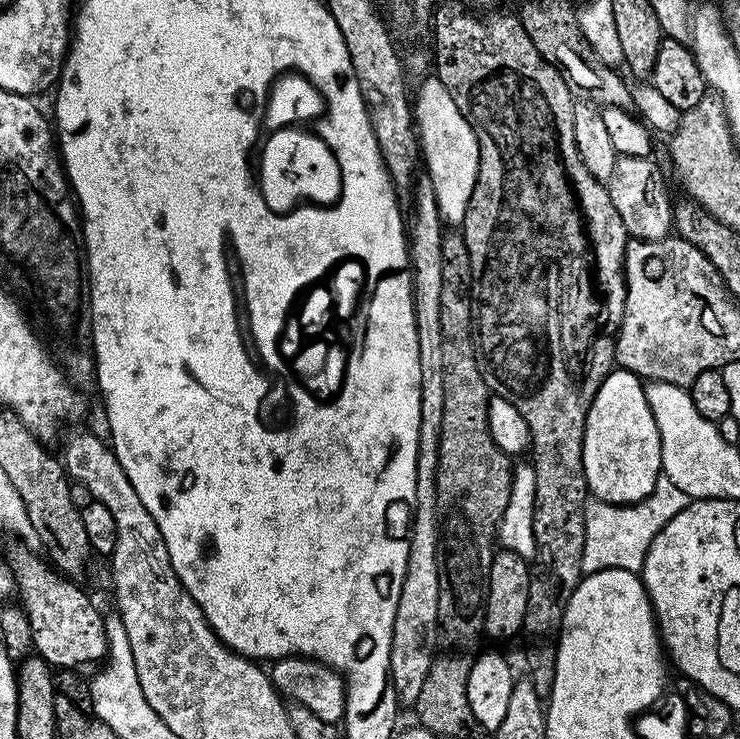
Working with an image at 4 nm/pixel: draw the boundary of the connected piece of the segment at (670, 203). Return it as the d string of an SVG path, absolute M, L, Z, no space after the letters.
M617 156L614 174L606 182L614 210L622 218L629 237L634 240L661 240L674 228L674 200L668 197L664 176L652 156Z

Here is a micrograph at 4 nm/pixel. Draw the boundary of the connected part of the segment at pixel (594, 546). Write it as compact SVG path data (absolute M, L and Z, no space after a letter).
M660 474L653 492L636 504L608 504L606 501L593 499L584 509L586 514L586 542L582 546L582 573L597 572L617 568L639 573L646 562L650 542L674 518L674 514L686 510L690 497L670 478Z

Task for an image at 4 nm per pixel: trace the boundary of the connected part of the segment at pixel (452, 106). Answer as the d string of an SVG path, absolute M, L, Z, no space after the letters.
M424 78L419 84L420 89L414 92L414 126L418 131L422 164L428 167L426 174L432 179L440 219L445 225L460 226L466 218L466 206L470 206L470 194L474 194L474 182L478 178L480 155L476 135L470 122L462 118L462 110L458 110L454 98L450 98L450 90L446 90L440 80Z

